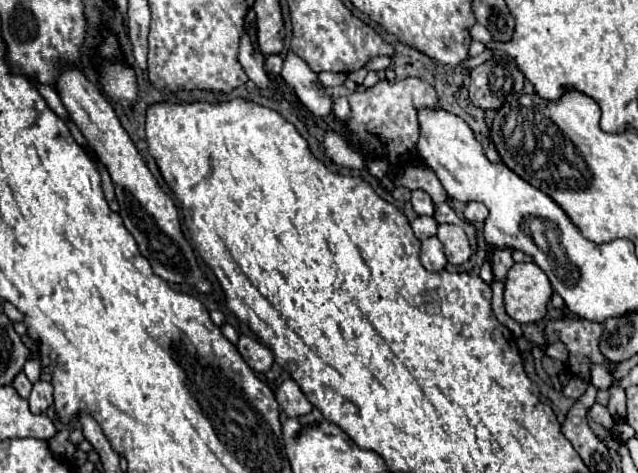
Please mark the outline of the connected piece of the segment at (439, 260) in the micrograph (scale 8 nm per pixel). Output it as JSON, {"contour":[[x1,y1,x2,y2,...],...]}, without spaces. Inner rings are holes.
{"contour":[[430,236,422,242,420,250,420,260,426,270,444,270,446,268,446,256,444,256,444,246,436,236]]}

